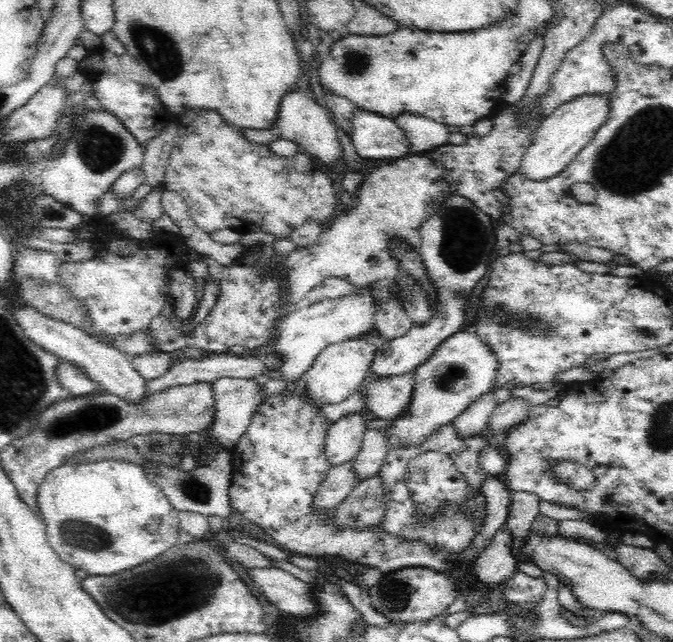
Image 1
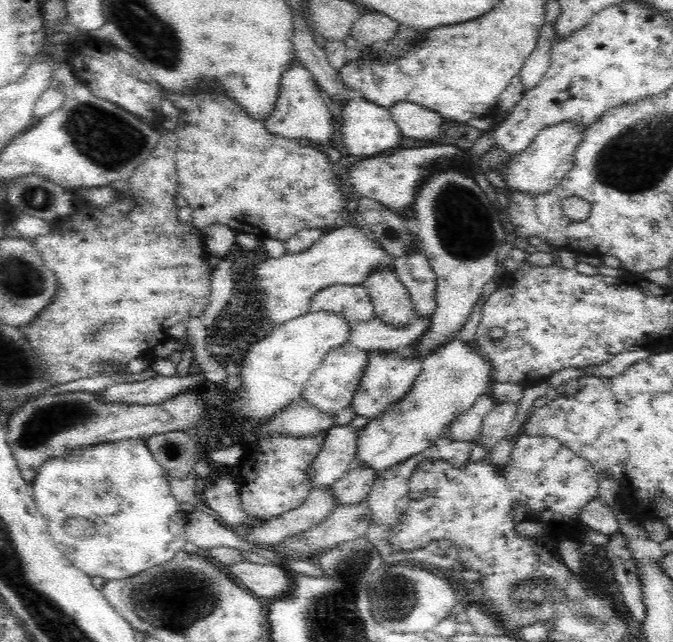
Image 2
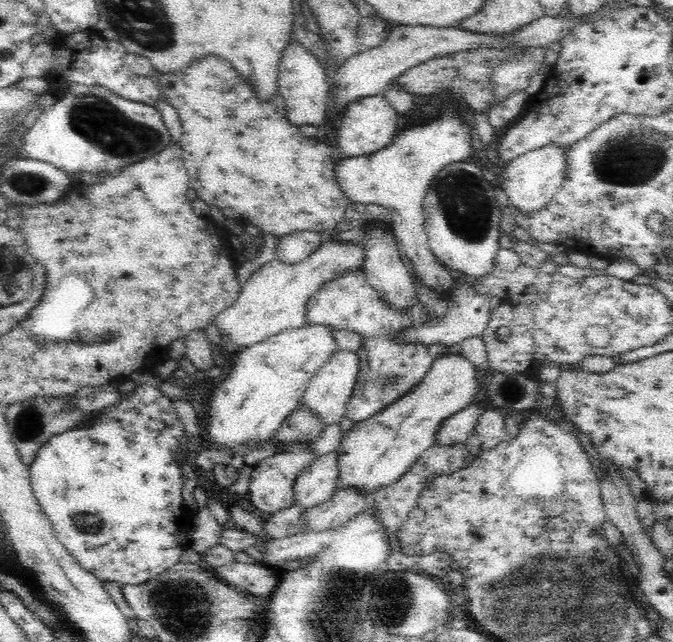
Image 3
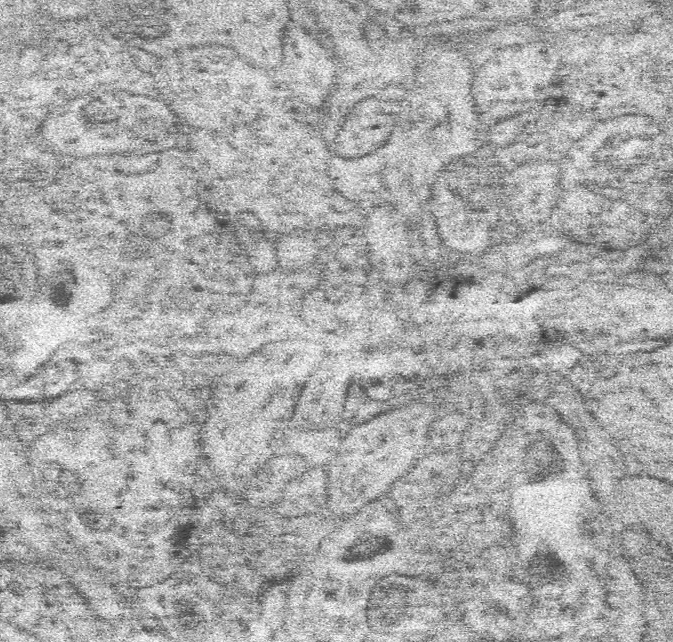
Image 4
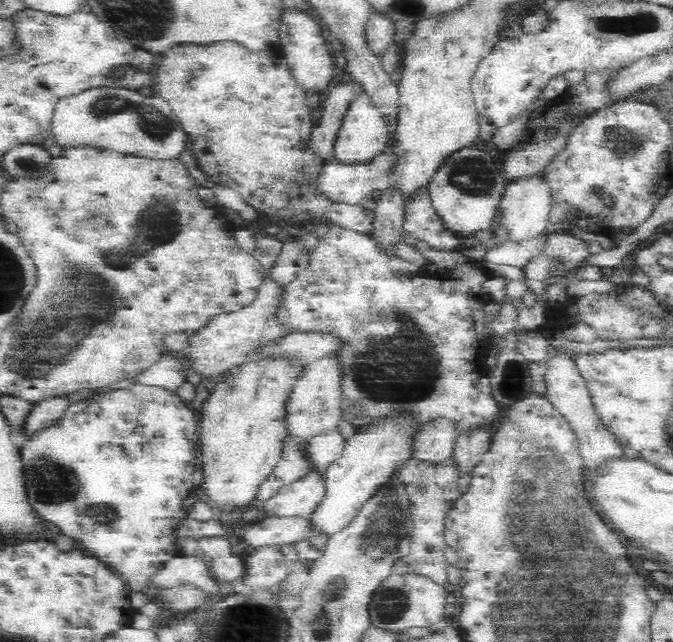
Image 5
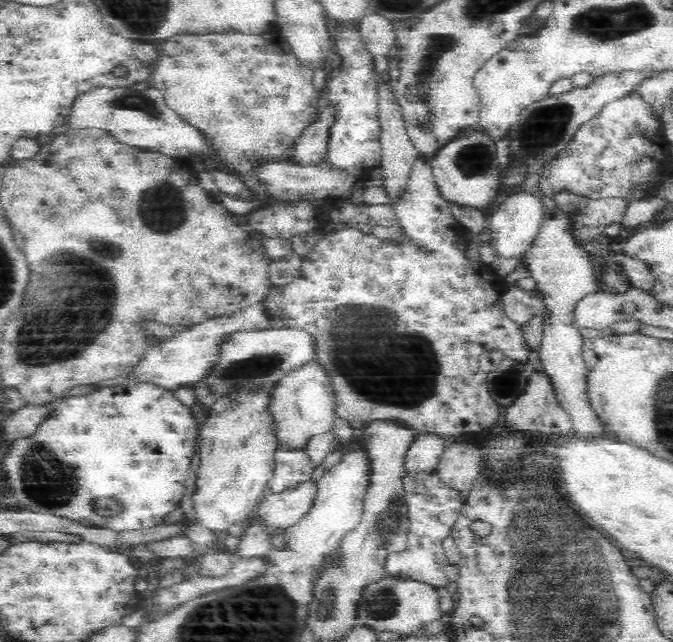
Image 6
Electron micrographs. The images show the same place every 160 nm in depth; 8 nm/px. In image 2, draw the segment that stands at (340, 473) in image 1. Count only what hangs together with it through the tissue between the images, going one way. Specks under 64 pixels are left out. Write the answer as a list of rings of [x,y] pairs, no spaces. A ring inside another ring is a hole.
[[[332,486],[324,489],[313,489],[309,492],[308,498],[298,507],[287,510],[280,516],[275,516],[264,521],[261,526],[256,526],[252,532],[240,535],[239,537],[250,544],[254,544],[260,548],[278,544],[288,537],[294,537],[298,533],[306,532],[315,526],[318,526],[327,516],[332,514],[336,508],[335,498],[332,494]]]

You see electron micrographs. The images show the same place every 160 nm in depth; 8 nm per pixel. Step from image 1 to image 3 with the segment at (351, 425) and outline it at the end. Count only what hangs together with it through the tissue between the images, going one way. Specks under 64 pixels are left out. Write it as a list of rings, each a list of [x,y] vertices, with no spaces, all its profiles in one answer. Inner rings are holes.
[[[337,452],[314,458],[294,482],[293,504],[308,509],[326,502],[338,490],[338,476]]]

